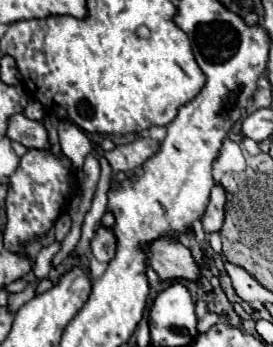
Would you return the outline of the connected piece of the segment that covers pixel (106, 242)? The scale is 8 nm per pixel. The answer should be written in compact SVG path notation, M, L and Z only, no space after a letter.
M100 226L100 228L96 230L94 240L92 240L92 254L94 254L100 262L108 264L108 262L114 258L114 252L116 252L116 238L114 238L112 230Z

